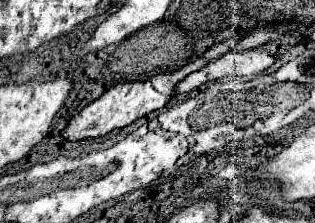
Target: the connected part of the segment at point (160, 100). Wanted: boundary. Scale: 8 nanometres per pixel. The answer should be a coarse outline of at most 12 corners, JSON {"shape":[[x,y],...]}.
{"shape":[[223,41],[185,67],[121,83],[79,111],[63,137],[95,139],[165,107],[173,85],[231,49]]}

